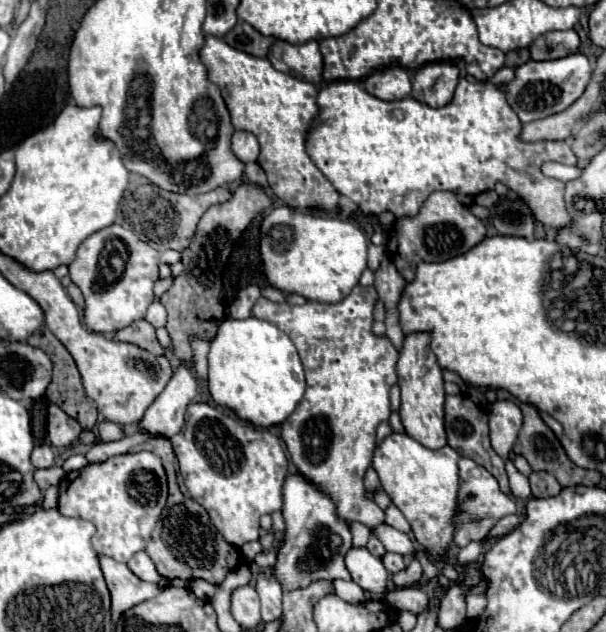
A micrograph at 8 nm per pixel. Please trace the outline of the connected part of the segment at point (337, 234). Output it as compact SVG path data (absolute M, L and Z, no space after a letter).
M284 205L272 209L262 221L260 255L266 279L276 289L298 293L310 301L342 301L366 269L366 249L368 243L362 231L336 217L318 217Z

